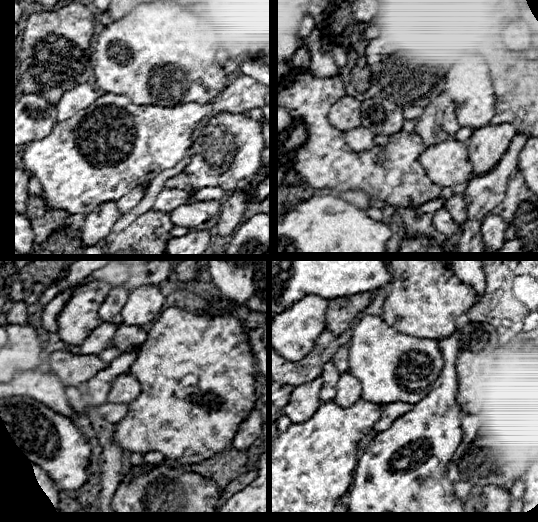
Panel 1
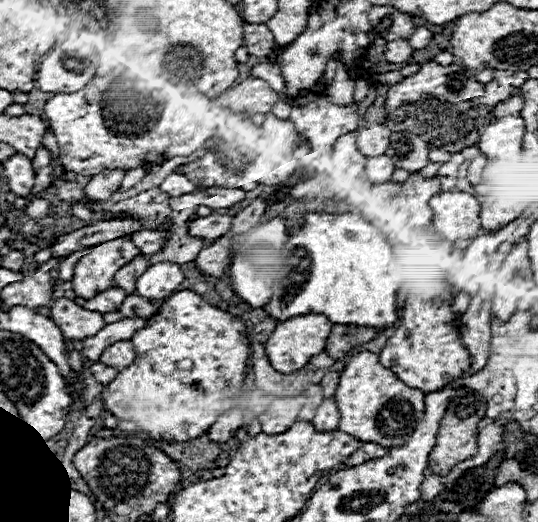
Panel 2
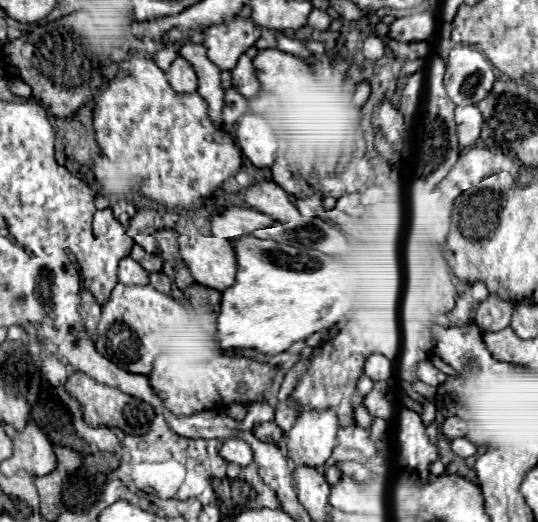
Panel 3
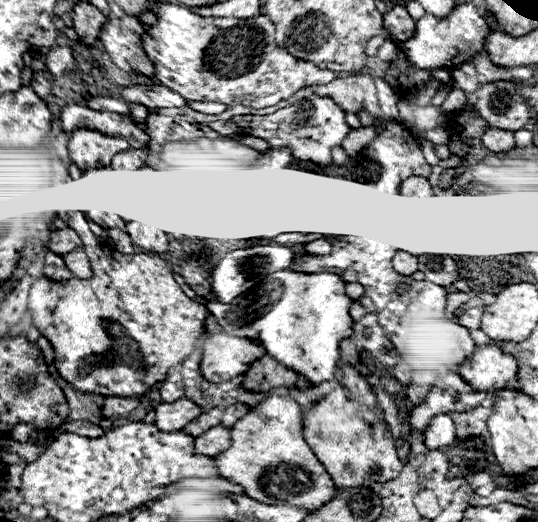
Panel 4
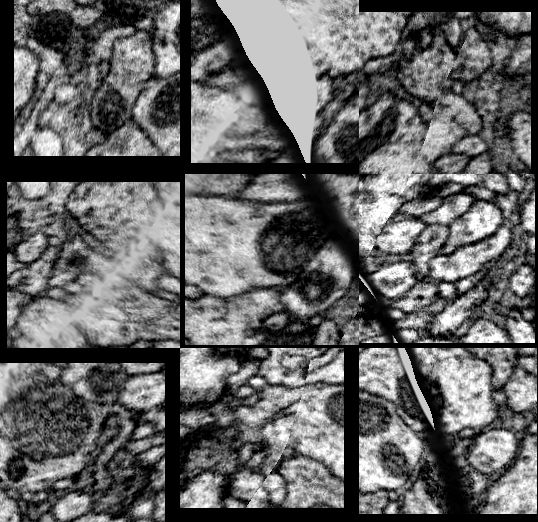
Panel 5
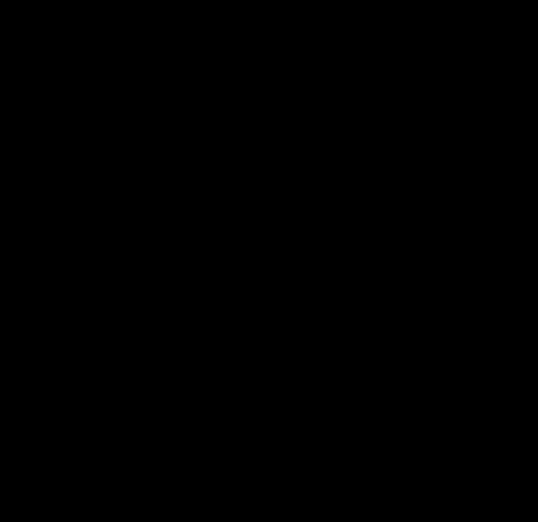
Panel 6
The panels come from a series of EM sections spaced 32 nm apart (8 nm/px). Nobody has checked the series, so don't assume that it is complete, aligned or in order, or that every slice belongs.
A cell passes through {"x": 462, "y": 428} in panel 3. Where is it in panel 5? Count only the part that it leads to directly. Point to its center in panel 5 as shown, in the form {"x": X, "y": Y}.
{"x": 70, "y": 506}

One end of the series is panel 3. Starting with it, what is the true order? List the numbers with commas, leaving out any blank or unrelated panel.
3, 2, 1, 4, 5

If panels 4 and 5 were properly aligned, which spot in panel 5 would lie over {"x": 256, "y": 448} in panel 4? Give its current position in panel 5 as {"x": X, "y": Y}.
{"x": 196, "y": 135}

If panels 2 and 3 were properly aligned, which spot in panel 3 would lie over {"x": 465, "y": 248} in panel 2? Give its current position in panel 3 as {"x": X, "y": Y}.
{"x": 279, "y": 446}

